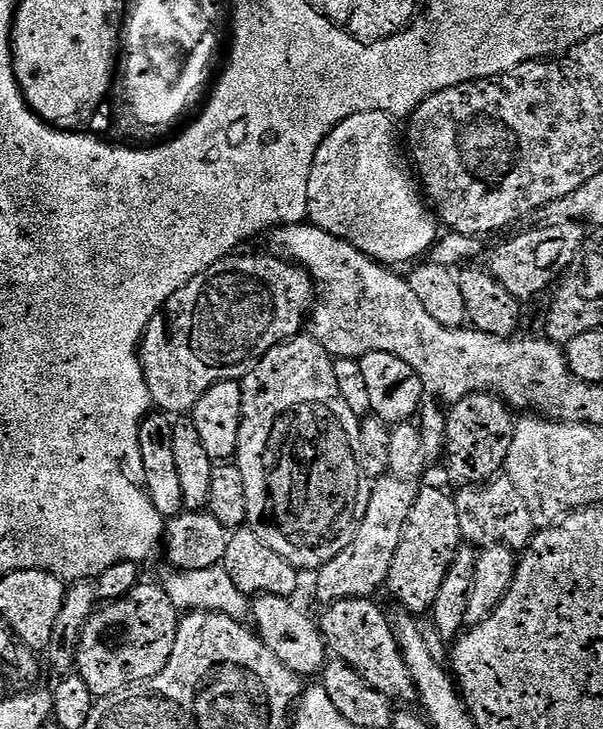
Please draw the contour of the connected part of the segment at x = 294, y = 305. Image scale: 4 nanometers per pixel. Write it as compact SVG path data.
M233 254L227 256L224 260L218 261L214 266L210 266L206 271L198 273L185 288L178 290L178 294L174 294L168 300L166 305L166 316L168 312L168 337L165 338L164 344L157 346L156 360L147 361L146 364L148 388L152 391L152 400L155 407L161 413L191 413L194 405L202 398L202 394L206 394L206 390L210 390L210 386L214 386L217 382L226 382L227 380L243 381L244 377L250 374L250 370L254 370L254 366L258 366L258 362L262 357L270 350L274 350L274 346L278 346L284 343L285 340L291 340L301 335L303 328L300 327L303 324L305 327L306 317L309 315L310 309L314 304L314 292L312 296L314 281L312 277L308 275L305 269L297 266L295 263L289 262L287 259L281 258L279 255L276 255L277 257L240 255Z

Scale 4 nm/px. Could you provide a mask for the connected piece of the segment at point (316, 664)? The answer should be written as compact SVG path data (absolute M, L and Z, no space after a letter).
M258 596L251 601L252 620L264 646L280 659L291 672L307 678L321 671L326 663L326 641L315 619L311 620L300 608L292 605L291 599L282 596Z

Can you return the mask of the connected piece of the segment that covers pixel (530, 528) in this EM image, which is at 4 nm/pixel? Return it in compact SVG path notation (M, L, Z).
M496 478L483 486L464 486L459 489L460 493L455 493L454 499L458 510L458 522L462 526L464 540L476 550L485 550L498 547L499 544L509 548L517 554L523 553L532 542L532 537L536 535L538 529L526 502L522 502L522 494L507 478Z

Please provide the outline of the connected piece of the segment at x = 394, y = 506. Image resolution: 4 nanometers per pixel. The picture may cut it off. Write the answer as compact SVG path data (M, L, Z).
M387 475L371 485L372 493L367 493L362 508L360 525L354 534L354 542L338 554L326 566L315 573L316 596L320 600L362 600L375 597L376 588L384 588L388 583L390 566L394 566L394 556L398 554L410 510L416 501L417 485L412 480L402 480L398 476Z

